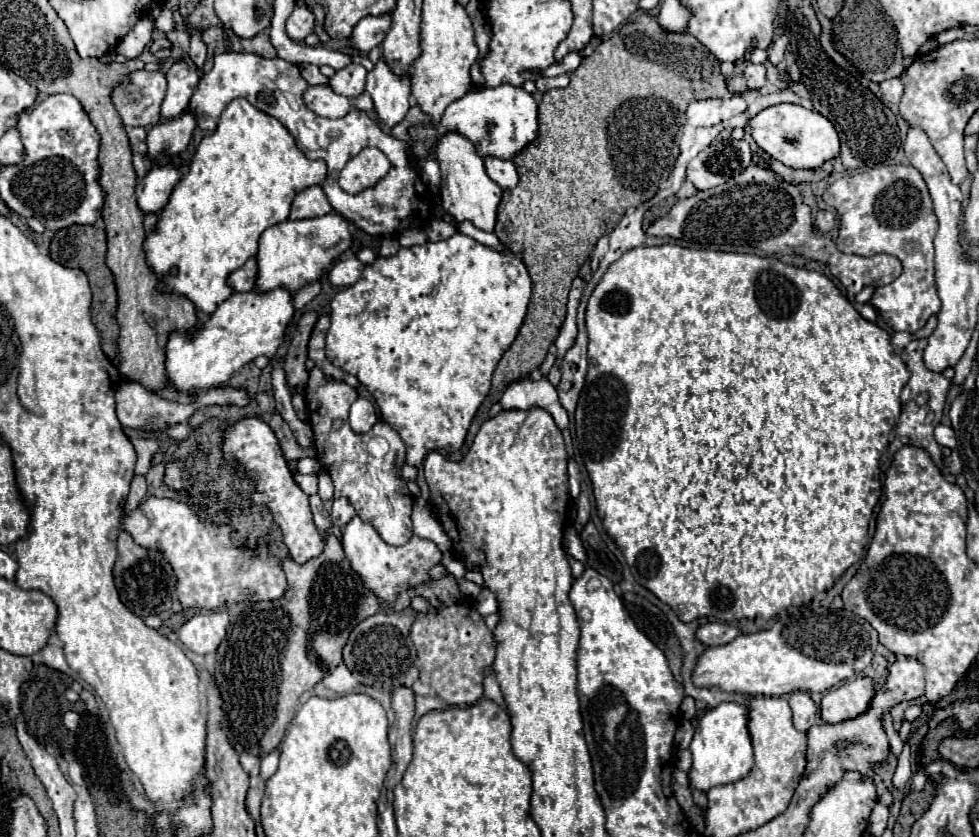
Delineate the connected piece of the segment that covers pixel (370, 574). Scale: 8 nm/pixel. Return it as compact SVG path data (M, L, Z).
M353 517L345 527L343 527L343 549L347 559L351 561L351 567L361 575L365 581L365 587L369 587L381 601L383 601L383 611L391 611L389 603L397 599L397 595L413 585L419 585L423 581L429 581L429 569L441 561L441 551L435 547L433 541L421 539L413 535L409 542L400 547L391 547L379 539L379 533L371 523L361 521L359 517Z

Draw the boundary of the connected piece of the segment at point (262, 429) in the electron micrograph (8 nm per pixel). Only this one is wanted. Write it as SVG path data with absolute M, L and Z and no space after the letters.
M257 417L241 419L237 425L227 429L223 453L229 459L237 459L239 463L245 463L245 469L253 473L257 481L257 491L253 499L255 503L265 503L275 513L275 521L283 529L283 541L289 549L289 557L295 561L311 561L319 557L323 553L325 541L313 523L309 497L295 483L293 473L287 467L287 459L283 457L283 451L281 451L273 429Z

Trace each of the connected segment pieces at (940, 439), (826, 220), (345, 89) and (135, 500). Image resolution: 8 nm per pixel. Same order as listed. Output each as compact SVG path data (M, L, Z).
M937 425L935 427L935 441L939 445L943 445L943 447L953 449L955 447L955 433L953 433L953 429L947 427L947 425Z
M825 209L825 211L819 211L817 217L815 217L815 227L821 231L821 233L827 233L835 227L837 223L837 213L833 209Z
M351 63L331 77L331 89L345 97L359 97L365 91L365 75L367 69L363 65Z
M135 475L130 483L130 491L126 499L125 513L130 513L135 510L140 503L145 499L147 494L147 483L145 477Z

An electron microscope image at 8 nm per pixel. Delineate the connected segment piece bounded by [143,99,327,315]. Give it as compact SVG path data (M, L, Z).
M245 99L231 101L221 113L215 133L203 137L191 161L191 171L175 185L167 205L159 213L155 229L145 237L143 249L147 255L147 265L159 279L159 287L167 287L167 291L175 291L175 295L191 299L199 311L211 315L219 303L233 295L227 279L249 257L257 255L261 233L287 221L295 195L311 185L321 185L325 177L325 163L309 161L297 149L295 139L281 121L261 113Z

